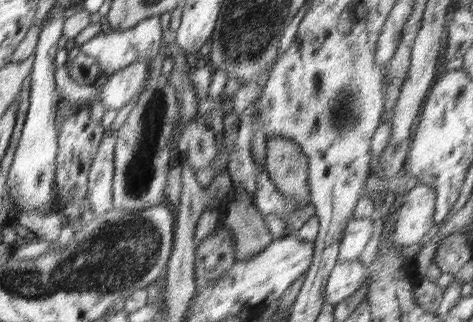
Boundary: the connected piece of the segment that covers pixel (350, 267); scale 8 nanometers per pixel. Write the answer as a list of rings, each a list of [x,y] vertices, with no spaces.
[[[359,260],[338,261],[325,286],[324,303],[337,305],[351,297],[366,281],[367,268]]]

